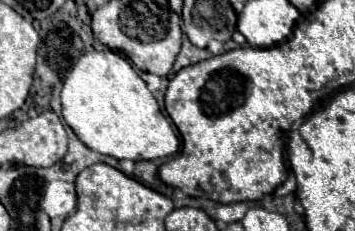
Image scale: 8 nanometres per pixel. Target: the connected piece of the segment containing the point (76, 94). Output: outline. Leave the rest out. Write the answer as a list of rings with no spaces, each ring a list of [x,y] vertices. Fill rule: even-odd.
[[[92,49],[80,55],[64,79],[60,103],[66,125],[88,149],[114,159],[128,159],[120,161],[124,175],[132,175],[132,161],[164,159],[174,155],[181,145],[170,119],[160,113],[144,81],[122,55],[110,49]]]

